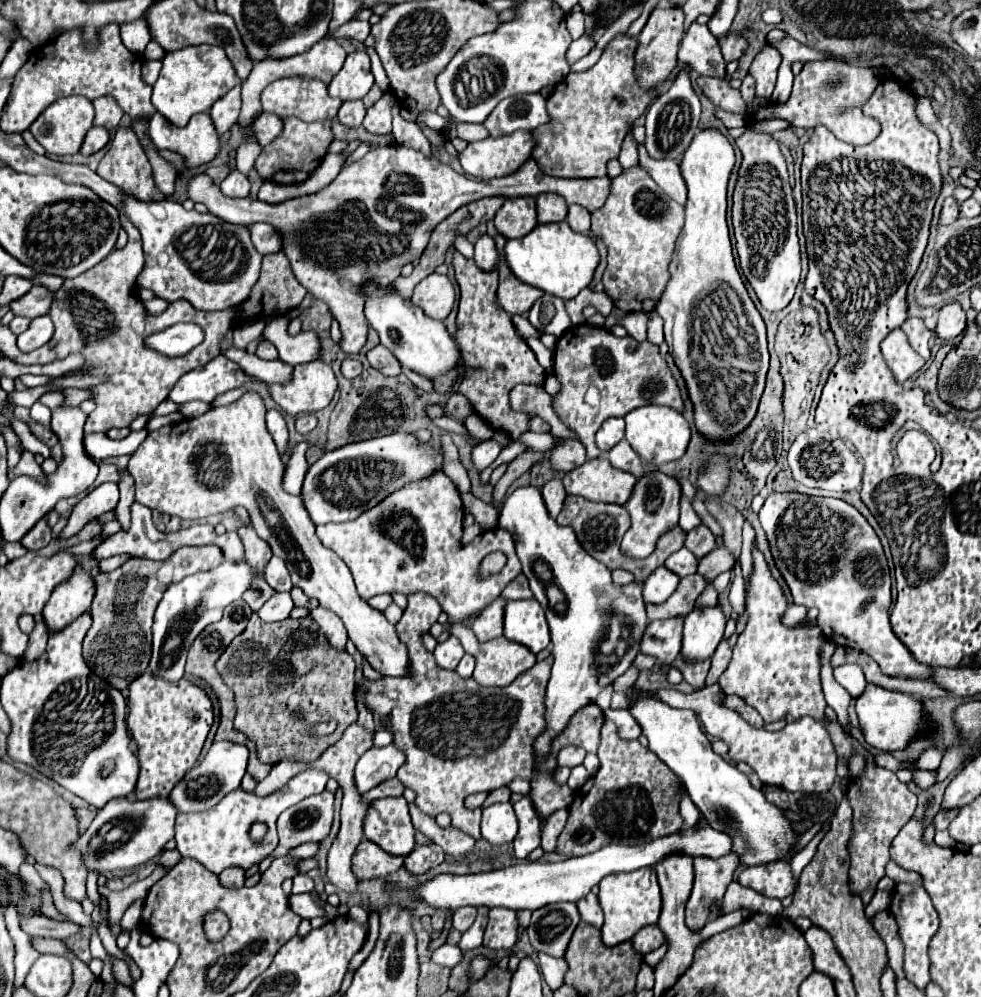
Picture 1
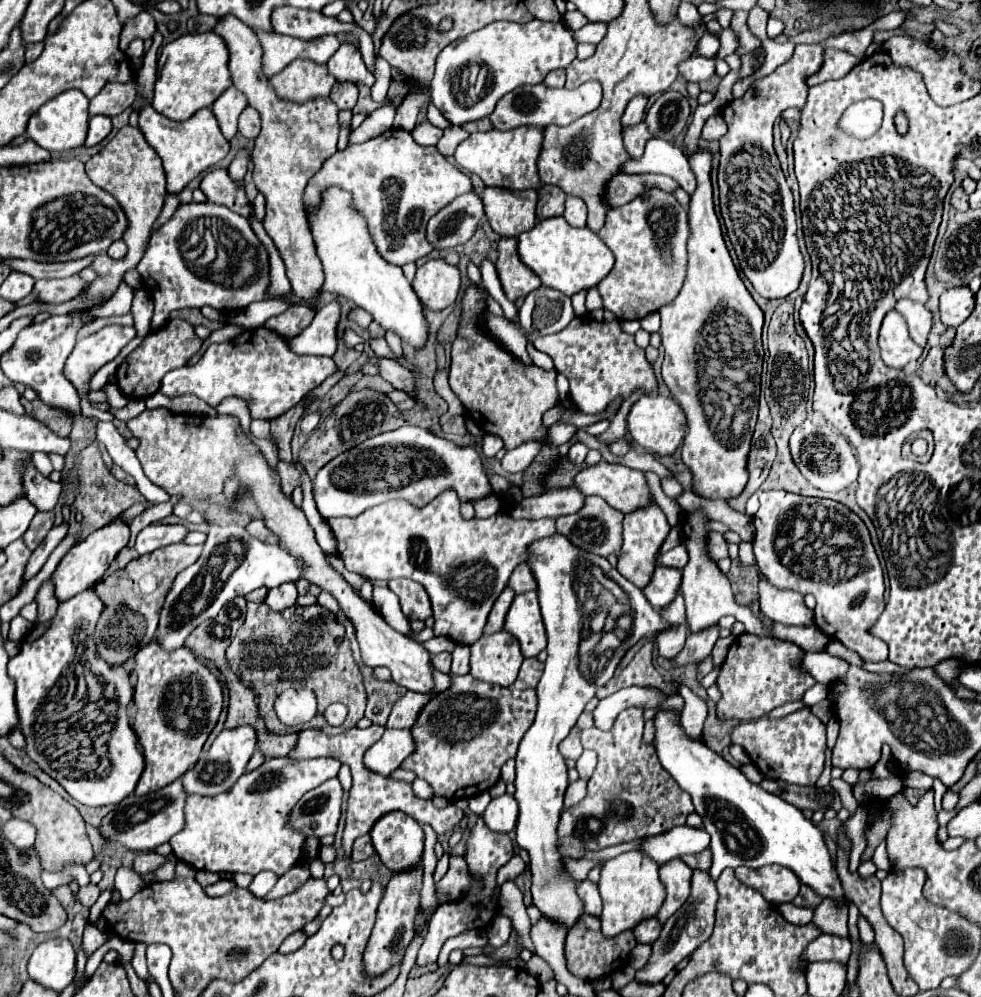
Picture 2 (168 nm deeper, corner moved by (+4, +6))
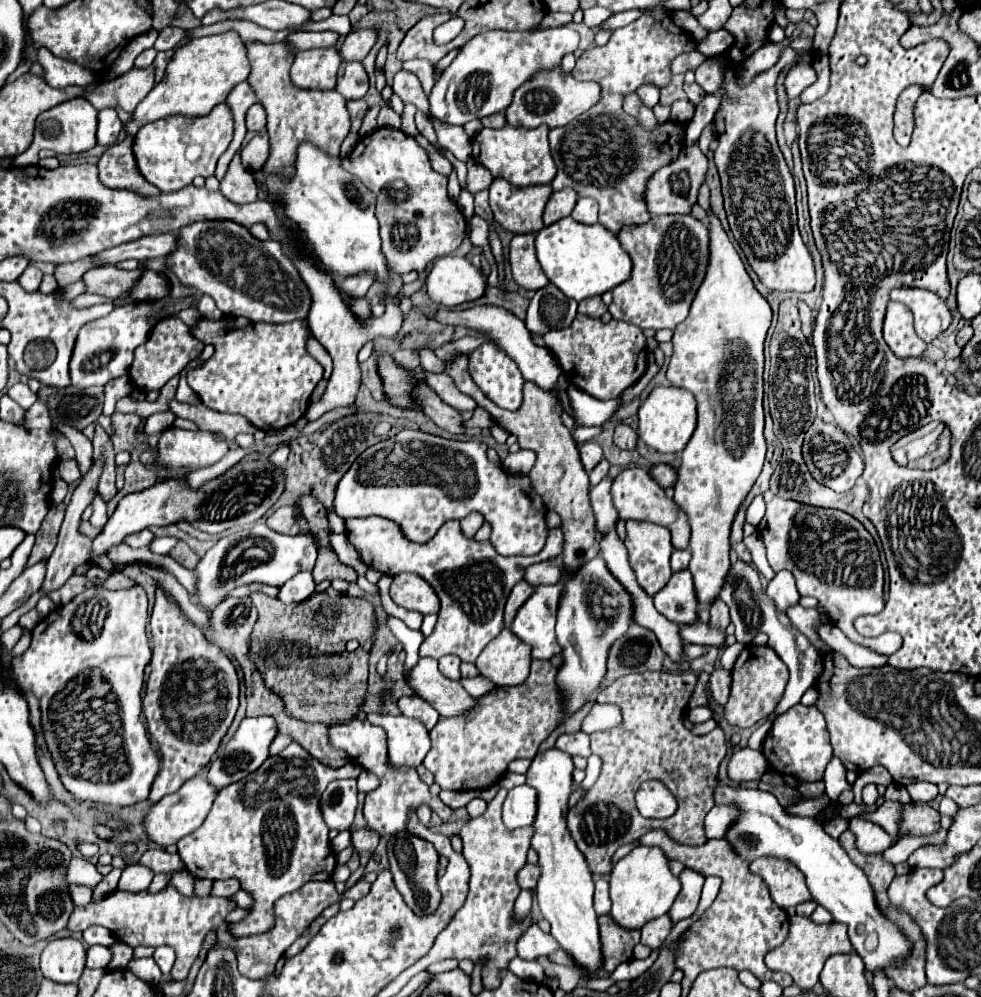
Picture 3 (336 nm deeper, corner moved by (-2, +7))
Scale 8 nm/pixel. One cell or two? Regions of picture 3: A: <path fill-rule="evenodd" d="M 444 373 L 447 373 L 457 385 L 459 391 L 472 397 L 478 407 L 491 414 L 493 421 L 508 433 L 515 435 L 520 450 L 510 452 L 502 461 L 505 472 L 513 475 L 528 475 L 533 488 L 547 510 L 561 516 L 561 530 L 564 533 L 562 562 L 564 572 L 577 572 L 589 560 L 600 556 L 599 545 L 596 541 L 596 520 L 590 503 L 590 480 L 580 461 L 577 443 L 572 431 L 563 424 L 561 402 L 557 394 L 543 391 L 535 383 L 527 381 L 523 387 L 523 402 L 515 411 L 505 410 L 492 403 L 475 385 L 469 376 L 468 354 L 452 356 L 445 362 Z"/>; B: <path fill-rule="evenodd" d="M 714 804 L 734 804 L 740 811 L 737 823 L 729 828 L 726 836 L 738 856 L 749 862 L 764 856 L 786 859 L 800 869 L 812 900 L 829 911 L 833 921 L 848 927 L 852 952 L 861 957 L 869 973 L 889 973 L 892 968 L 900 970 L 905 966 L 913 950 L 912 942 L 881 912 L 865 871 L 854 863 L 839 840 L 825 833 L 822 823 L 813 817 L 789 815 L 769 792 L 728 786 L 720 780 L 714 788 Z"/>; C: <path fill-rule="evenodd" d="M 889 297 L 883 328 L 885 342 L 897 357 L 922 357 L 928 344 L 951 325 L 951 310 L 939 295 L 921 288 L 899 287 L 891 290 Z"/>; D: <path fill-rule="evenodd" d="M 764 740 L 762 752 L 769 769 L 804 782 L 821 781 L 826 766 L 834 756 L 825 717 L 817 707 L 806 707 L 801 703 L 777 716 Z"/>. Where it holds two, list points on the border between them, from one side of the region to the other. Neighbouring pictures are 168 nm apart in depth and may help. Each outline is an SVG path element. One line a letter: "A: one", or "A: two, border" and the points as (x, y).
A: two, border (520, 449), (529, 448), (535, 455), (528, 474)
B: one
C: two, border (890, 300), (902, 302), (910, 310), (914, 331), (928, 343)
D: one

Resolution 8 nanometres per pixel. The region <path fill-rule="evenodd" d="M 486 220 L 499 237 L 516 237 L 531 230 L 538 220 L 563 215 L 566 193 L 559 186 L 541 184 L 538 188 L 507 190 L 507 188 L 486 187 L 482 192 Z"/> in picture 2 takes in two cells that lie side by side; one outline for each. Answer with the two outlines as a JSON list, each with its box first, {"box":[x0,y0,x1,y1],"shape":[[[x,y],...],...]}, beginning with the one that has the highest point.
[{"box":[536,184,566,220],"shape":[[[541,184],[536,188],[538,201],[536,215],[538,220],[546,220],[563,215],[566,193],[559,186]]]},{"box":[482,187,537,237],"shape":[[[486,187],[482,192],[486,220],[499,237],[516,237],[537,224],[536,189]]]}]

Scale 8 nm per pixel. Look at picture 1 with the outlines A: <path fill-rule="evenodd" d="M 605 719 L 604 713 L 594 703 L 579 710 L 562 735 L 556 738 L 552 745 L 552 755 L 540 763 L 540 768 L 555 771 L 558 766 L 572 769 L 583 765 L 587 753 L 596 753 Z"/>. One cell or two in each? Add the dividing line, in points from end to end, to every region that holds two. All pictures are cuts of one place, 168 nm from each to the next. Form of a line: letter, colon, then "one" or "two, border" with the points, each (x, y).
A: two, border (587, 752), (577, 745), (565, 745), (556, 752), (555, 759), (558, 765)

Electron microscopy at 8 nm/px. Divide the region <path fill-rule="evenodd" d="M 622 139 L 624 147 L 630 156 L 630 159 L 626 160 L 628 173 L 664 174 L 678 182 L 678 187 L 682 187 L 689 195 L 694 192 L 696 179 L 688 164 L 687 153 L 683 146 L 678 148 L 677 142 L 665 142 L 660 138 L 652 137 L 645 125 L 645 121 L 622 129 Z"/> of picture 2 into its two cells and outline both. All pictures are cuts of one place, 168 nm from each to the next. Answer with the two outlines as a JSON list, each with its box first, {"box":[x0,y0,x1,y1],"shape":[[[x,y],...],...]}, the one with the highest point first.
[{"box":[622,121,652,160],"shape":[[[645,121],[637,125],[631,125],[622,129],[622,139],[624,147],[630,156],[630,159],[638,160],[643,156],[645,144],[652,137],[649,129],[645,125]]]},{"box":[626,137,696,194],"shape":[[[651,137],[645,145],[641,159],[626,160],[627,172],[667,175],[678,182],[678,187],[692,194],[696,189],[696,179],[683,146],[678,148],[677,142],[665,142],[655,137]]]}]

